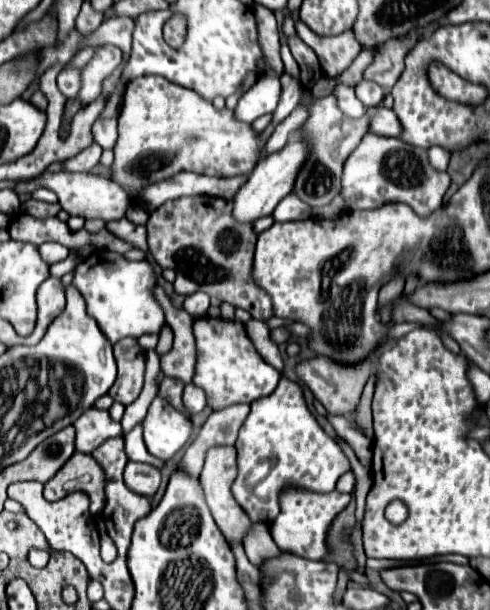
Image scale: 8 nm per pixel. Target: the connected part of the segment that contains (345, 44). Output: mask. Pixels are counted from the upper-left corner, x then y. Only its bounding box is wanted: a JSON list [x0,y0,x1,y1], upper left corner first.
[296,22,362,78]

